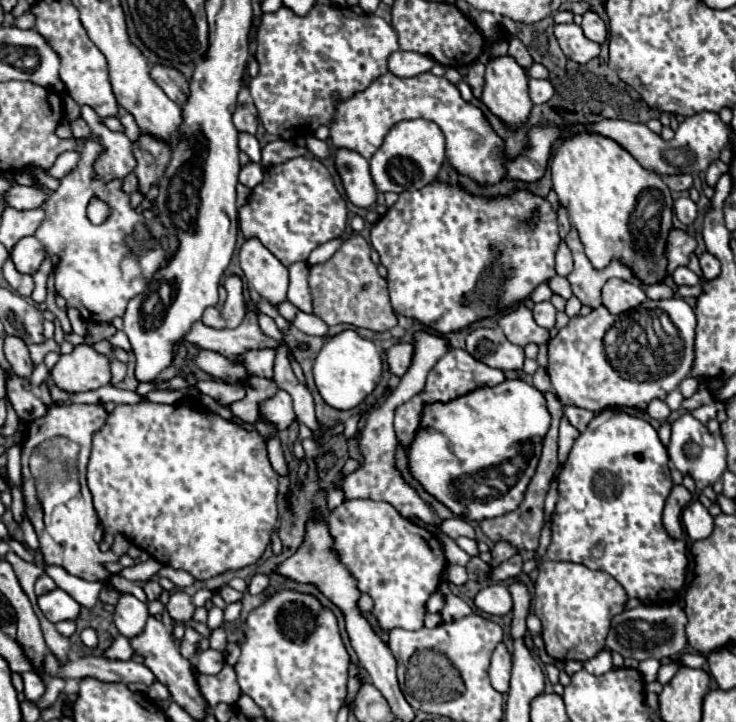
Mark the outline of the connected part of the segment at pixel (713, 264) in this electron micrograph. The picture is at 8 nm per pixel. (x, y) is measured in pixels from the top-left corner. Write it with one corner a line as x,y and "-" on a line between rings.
704,253
702,257
700,257
700,267
702,267
702,271
704,271
704,277
710,281
710,279
716,279
718,275
720,275
720,261
714,257
714,255
710,255
710,253

